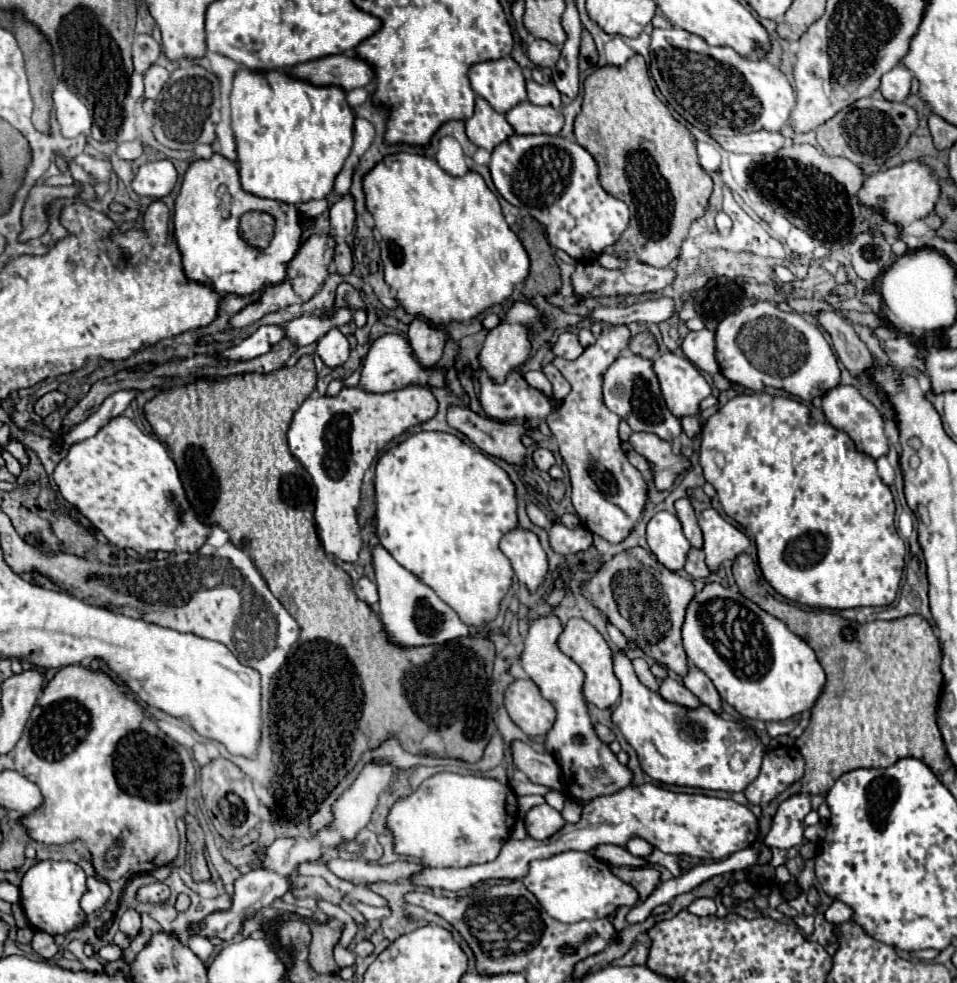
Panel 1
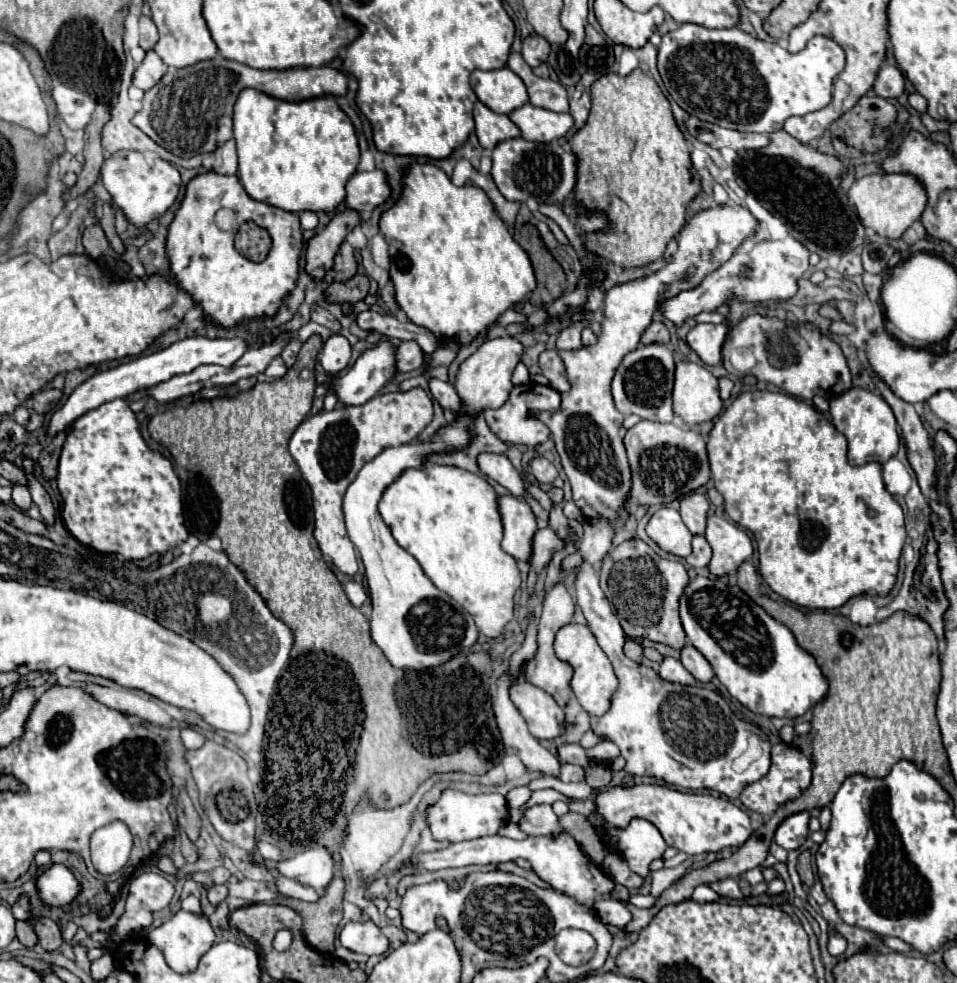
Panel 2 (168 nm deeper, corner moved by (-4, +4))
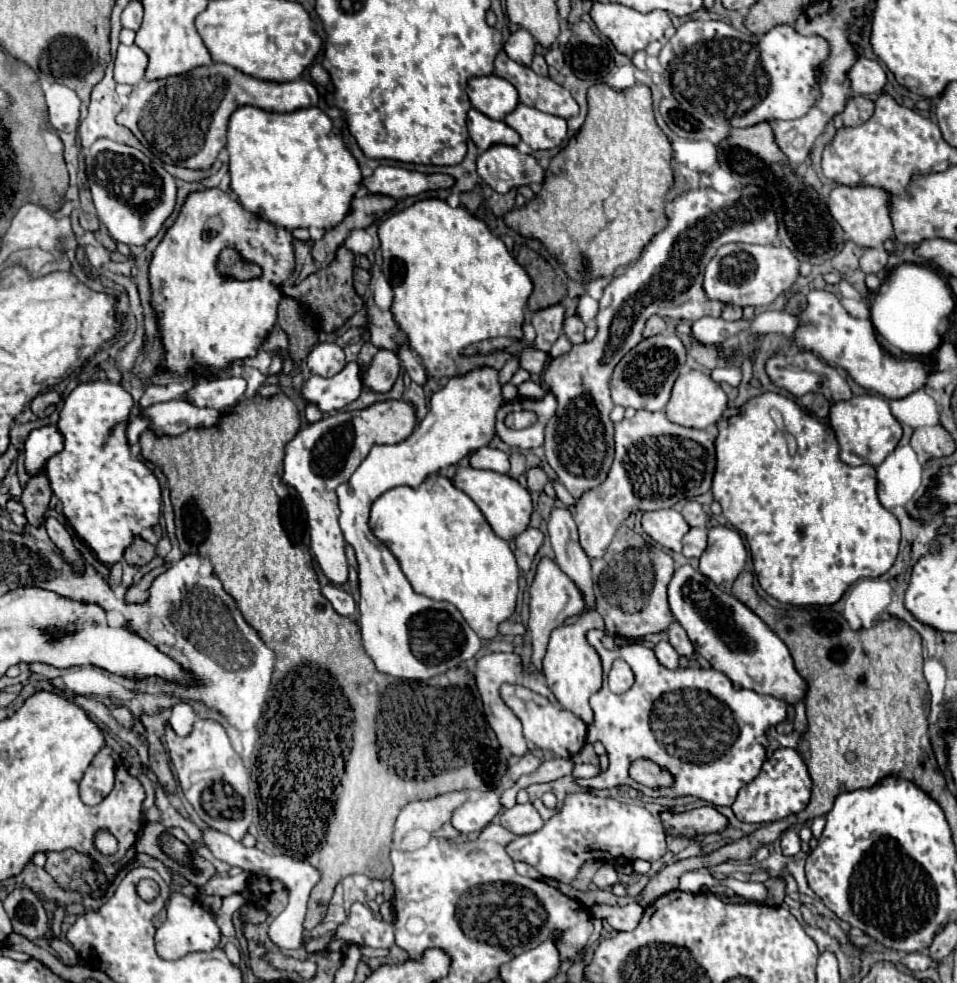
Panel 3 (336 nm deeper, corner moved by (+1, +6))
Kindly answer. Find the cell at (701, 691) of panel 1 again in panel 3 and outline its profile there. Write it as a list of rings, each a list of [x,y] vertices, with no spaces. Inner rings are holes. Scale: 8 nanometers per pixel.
[[[673,620],[673,622],[669,624],[667,632],[669,632],[669,642],[671,642],[671,646],[677,650],[677,654],[681,654],[681,656],[685,656],[685,658],[691,658],[691,656],[695,654],[693,644],[689,642],[687,632],[679,626],[679,622]]]

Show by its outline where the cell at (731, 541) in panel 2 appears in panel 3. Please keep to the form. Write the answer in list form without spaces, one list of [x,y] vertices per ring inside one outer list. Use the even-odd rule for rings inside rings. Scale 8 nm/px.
[[[715,526],[709,530],[707,548],[701,554],[699,564],[701,574],[705,574],[719,586],[725,582],[733,582],[745,568],[745,562],[747,550],[737,530],[725,526]]]

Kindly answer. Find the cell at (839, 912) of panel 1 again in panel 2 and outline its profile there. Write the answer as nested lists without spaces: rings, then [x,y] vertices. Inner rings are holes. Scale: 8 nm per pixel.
[[[832,928],[830,930],[830,936],[828,936],[828,952],[832,956],[842,956],[844,950],[846,950],[846,938]]]

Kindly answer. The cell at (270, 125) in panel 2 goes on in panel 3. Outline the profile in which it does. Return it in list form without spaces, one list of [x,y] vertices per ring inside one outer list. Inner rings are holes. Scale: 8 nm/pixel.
[[[255,106],[237,108],[229,122],[227,150],[231,154],[229,160],[231,190],[237,196],[239,204],[247,212],[285,230],[311,228],[311,226],[329,230],[337,226],[347,216],[347,210],[351,210],[351,198],[361,188],[363,176],[355,158],[345,148],[343,140],[335,136],[331,130],[333,124],[329,116],[315,106],[287,114],[265,112]]]

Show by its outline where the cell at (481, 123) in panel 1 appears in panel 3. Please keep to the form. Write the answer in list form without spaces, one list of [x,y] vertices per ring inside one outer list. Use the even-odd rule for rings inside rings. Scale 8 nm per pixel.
[[[469,110],[467,126],[469,126],[471,140],[481,152],[495,144],[507,144],[507,146],[519,144],[519,134],[513,128],[509,128],[505,122],[491,120],[477,110]]]

